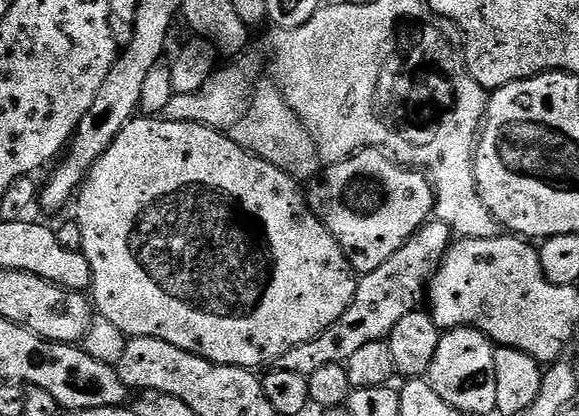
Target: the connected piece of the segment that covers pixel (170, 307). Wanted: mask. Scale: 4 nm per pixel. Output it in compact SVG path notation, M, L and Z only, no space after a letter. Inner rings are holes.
M162 115L135 116L123 127L120 135L116 135L112 147L100 155L76 194L76 220L80 223L80 235L84 235L81 251L92 267L92 305L97 316L108 319L108 323L125 333L127 338L164 339L184 351L207 357L218 365L239 365L251 371L273 366L280 355L292 351L292 347L300 347L300 343L316 339L328 331L328 327L332 327L344 311L348 311L358 290L359 278L350 266L348 254L342 250L340 243L336 243L322 220L310 210L307 194L303 186L301 189L298 185L301 184L289 173L268 163L263 157L256 157L240 148L231 137L219 133L210 125L168 121Z

